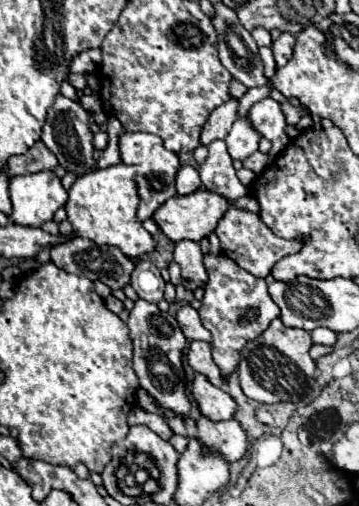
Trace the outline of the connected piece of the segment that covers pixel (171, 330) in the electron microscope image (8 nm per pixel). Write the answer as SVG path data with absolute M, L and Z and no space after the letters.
M138 299L128 317L130 339L134 343L134 371L138 375L140 387L146 389L160 407L186 417L190 411L190 399L186 397L186 377L182 367L182 351L186 347L186 337L178 329L176 319L170 313L158 309L156 303Z

